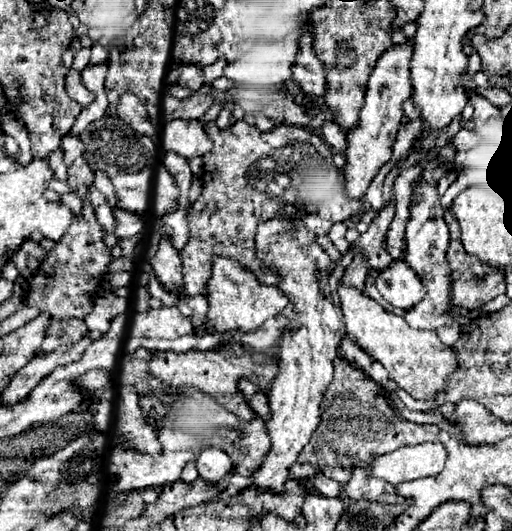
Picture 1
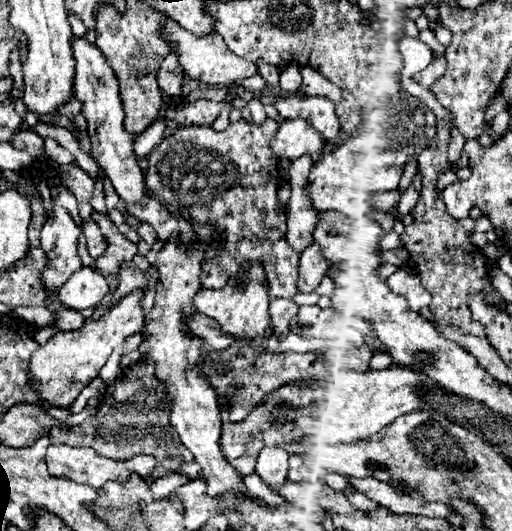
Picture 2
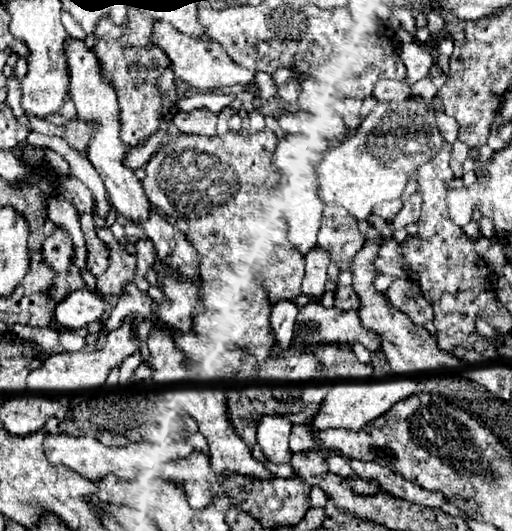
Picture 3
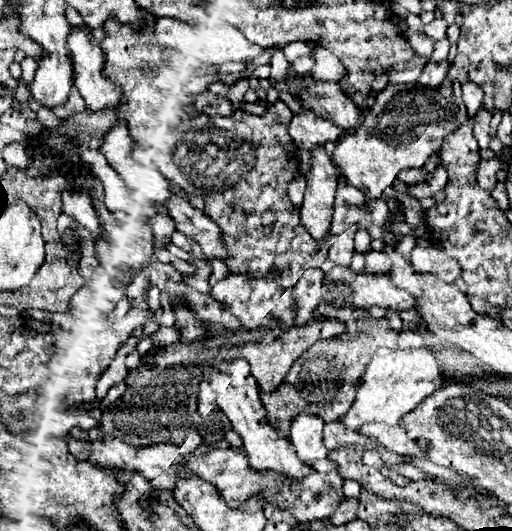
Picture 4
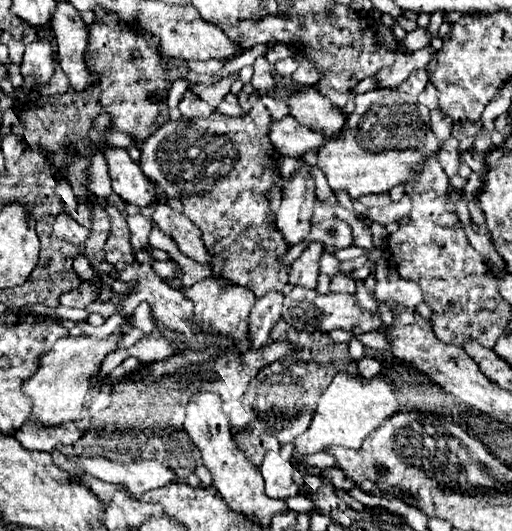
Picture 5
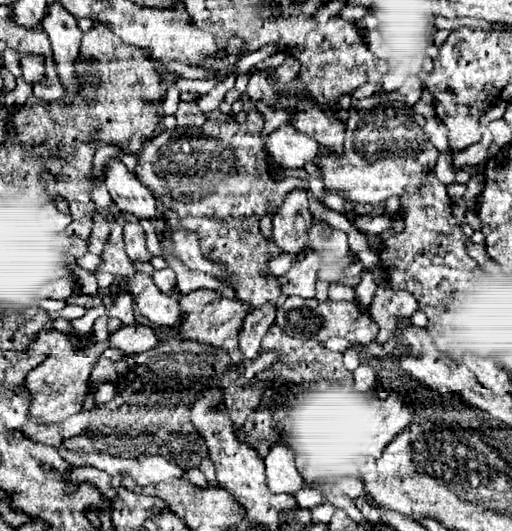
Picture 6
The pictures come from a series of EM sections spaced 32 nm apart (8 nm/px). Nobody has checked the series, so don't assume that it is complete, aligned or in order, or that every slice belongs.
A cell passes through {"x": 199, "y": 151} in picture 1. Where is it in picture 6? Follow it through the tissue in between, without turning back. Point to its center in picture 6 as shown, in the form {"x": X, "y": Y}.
{"x": 286, "y": 147}

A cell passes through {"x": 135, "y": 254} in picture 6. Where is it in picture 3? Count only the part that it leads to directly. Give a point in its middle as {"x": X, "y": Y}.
{"x": 147, "y": 253}

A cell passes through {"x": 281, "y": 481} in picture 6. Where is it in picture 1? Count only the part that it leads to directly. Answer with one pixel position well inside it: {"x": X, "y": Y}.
{"x": 212, "y": 464}

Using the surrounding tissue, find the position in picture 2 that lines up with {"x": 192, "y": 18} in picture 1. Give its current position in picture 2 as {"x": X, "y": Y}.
{"x": 289, "y": 16}

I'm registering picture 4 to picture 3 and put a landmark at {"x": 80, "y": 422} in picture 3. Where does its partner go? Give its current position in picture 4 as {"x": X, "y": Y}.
{"x": 105, "y": 425}

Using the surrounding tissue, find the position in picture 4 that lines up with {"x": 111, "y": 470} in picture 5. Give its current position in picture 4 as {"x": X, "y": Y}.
{"x": 128, "y": 456}

